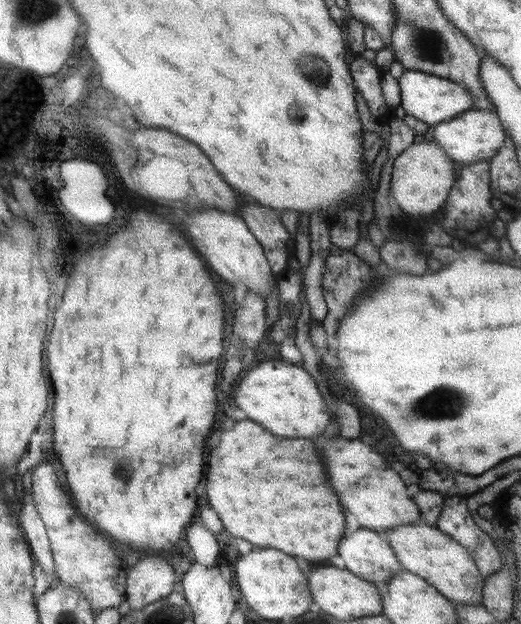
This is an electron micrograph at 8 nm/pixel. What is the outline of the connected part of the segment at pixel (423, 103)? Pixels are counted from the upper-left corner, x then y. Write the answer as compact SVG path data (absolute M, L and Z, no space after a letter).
M403 71L403 75L399 77L399 89L401 89L401 107L405 109L405 115L413 115L419 121L425 121L429 127L443 121L451 121L453 117L473 109L473 95L465 85L459 85L457 81L443 79L437 75Z

